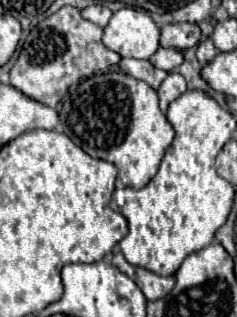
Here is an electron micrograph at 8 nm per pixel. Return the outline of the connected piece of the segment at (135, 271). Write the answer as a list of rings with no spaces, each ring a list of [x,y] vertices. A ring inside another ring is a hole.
[[[116,253],[114,259],[112,259],[112,263],[114,263],[122,273],[126,273],[126,275],[142,289],[142,293],[144,293],[144,297],[146,297],[148,301],[158,301],[158,299],[166,297],[166,295],[172,291],[174,283],[176,283],[176,277],[162,277],[162,275],[156,275],[156,273],[152,273],[152,271],[148,271],[148,269],[130,265],[130,263],[124,259],[122,253]]]

